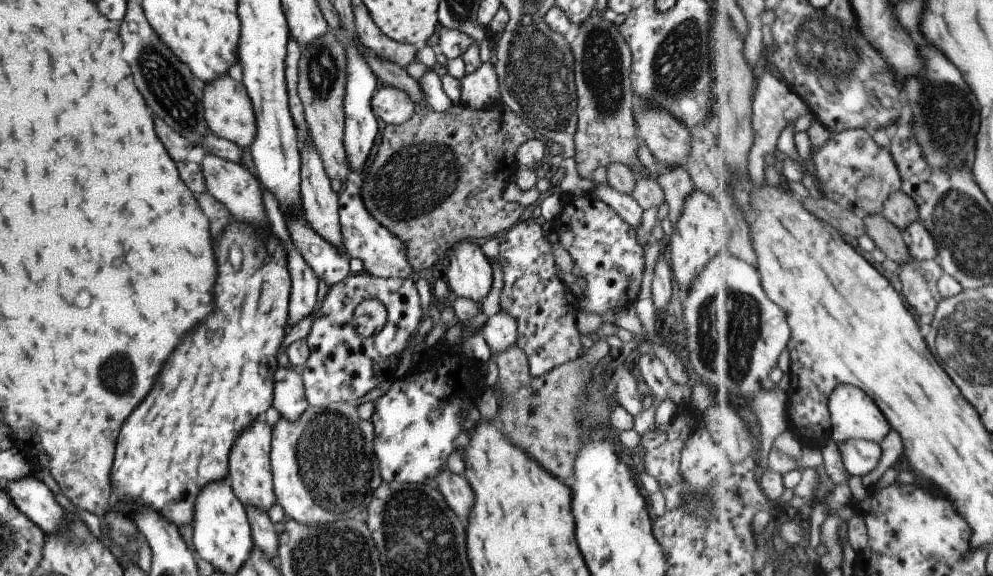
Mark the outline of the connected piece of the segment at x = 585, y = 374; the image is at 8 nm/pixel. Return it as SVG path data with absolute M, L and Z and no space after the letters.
M599 334L590 349L541 377L530 373L526 354L516 344L494 358L500 371L499 389L504 393L498 402L497 414L502 433L514 442L514 446L522 446L522 450L526 450L546 472L566 484L574 476L572 464L579 452L579 398L594 370L608 359L610 348L605 338Z

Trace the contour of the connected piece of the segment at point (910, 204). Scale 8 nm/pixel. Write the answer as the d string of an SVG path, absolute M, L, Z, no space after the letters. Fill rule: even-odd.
M905 191L893 193L886 202L885 216L904 232L916 222L921 221L921 209L918 202Z

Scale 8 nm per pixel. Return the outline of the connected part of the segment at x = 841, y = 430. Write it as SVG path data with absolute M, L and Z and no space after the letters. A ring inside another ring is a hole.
M841 385L829 398L829 419L833 422L833 439L836 443L848 443L865 439L878 443L892 433L892 424L888 422L882 408L862 388L853 385Z

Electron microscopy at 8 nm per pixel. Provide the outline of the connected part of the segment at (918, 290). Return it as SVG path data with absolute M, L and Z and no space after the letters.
M913 258L900 269L903 294L920 315L922 326L935 322L940 304L945 300L939 290L940 280L945 274L938 260L920 261Z

